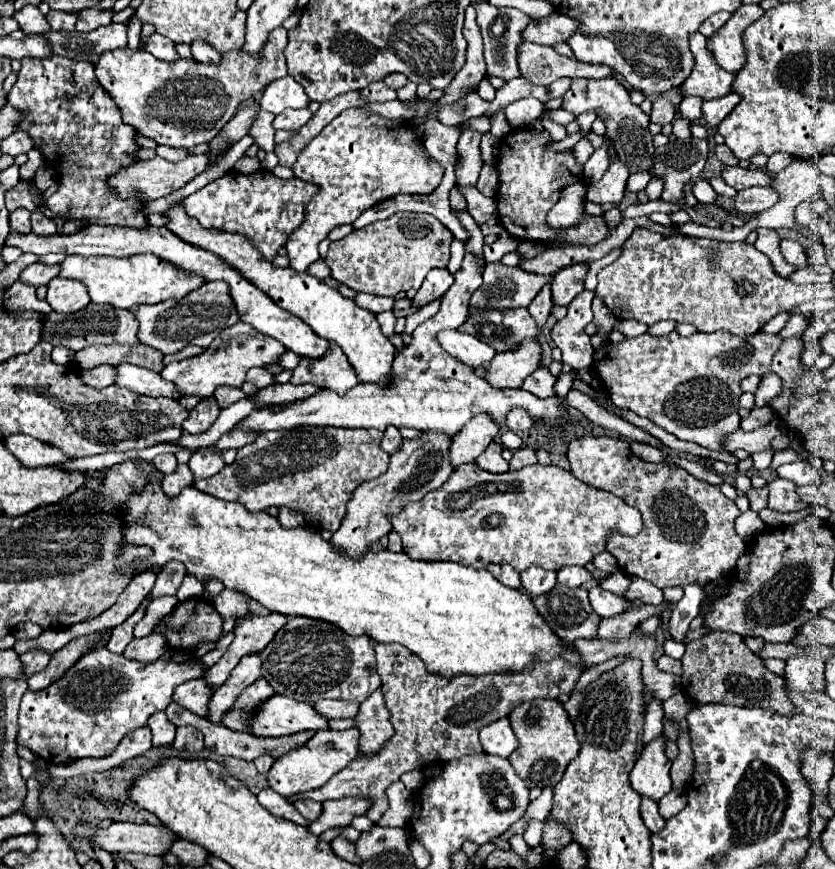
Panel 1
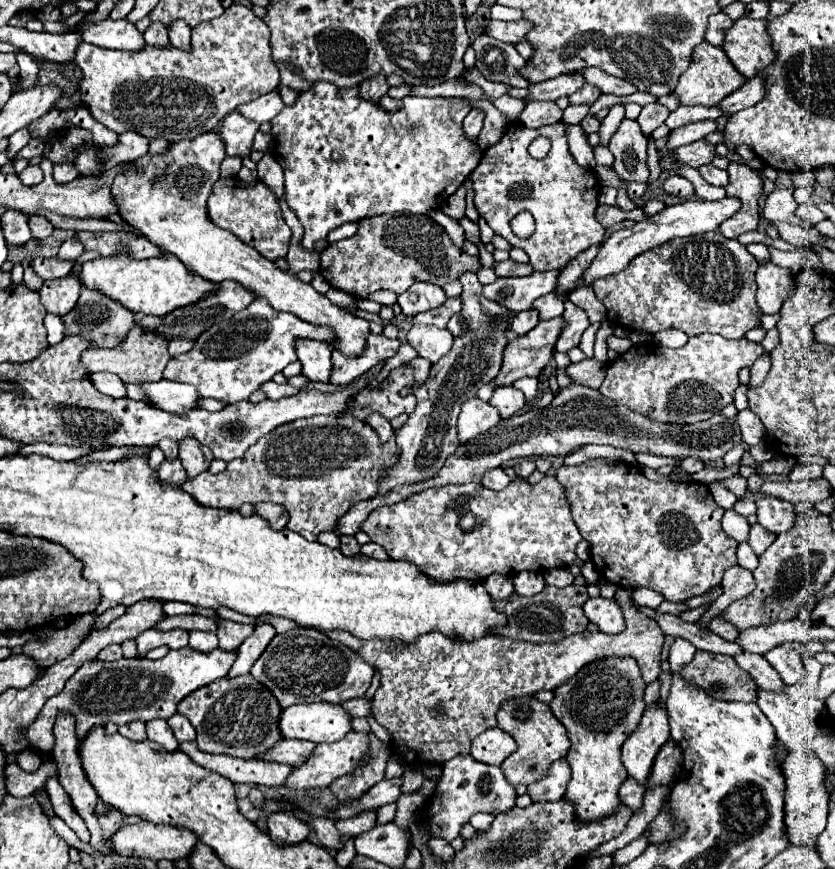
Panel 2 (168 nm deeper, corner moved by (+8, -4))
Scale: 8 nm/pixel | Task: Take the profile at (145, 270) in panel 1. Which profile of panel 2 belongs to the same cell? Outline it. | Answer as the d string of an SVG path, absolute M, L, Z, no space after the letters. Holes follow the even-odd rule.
M126 254L96 258L82 266L78 280L82 282L82 286L100 290L108 298L124 304L134 314L154 314L154 316L166 316L176 308L196 304L202 298L214 294L218 288L216 282L204 280L202 276L188 272L188 268L172 254L162 254L150 260L136 260Z

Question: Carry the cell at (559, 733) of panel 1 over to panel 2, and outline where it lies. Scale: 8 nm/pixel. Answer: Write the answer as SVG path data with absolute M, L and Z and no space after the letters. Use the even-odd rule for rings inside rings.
M518 696L506 700L498 710L498 728L510 734L518 744L518 750L510 754L500 766L512 786L532 784L540 780L540 776L550 768L550 764L558 758L564 758L570 748L566 728L554 718L550 706L534 696Z

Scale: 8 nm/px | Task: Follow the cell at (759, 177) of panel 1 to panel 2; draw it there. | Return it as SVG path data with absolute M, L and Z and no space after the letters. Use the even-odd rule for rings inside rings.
M712 164L700 166L700 174L712 186L726 186L728 184L728 172L726 170L720 170L720 168L712 166Z

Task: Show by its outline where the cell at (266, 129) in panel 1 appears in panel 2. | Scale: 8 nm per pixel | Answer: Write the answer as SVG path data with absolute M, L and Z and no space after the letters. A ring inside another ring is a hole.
M232 112L220 122L220 126L214 132L226 144L226 156L244 158L250 154L250 146L254 134L258 132L258 124L252 124L250 120L244 120L244 116L238 116L238 112Z

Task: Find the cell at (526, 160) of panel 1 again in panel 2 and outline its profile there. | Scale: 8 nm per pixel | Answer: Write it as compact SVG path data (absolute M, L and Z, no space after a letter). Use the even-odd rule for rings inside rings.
M564 122L540 126L538 130L512 124L498 144L486 148L470 180L480 218L488 222L494 234L506 238L514 248L522 248L530 256L530 264L536 272L562 270L576 254L604 240L606 230L594 218L600 194L598 178L592 170L574 162L566 142ZM536 136L548 136L552 140L550 154L542 160L528 154L528 146ZM522 210L532 212L536 220L536 232L528 240L516 238L510 228L510 220Z

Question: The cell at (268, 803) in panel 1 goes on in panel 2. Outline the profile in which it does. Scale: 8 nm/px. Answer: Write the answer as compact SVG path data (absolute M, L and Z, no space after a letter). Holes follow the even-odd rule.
M274 812L268 816L270 838L276 846L294 846L308 838L310 826L296 816L284 816L282 812Z

